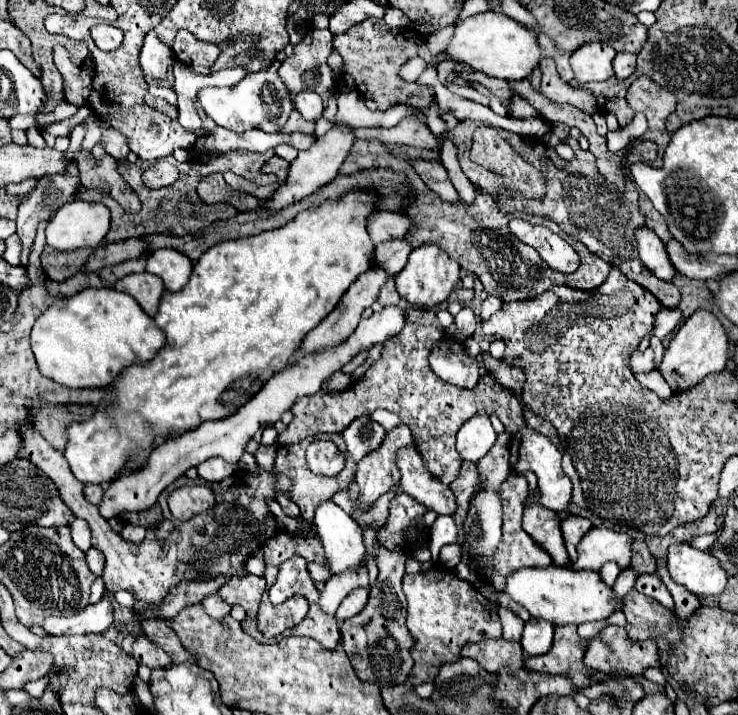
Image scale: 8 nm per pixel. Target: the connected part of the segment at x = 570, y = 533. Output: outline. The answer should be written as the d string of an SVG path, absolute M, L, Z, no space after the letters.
M566 517L560 525L562 529L562 535L564 535L564 543L566 543L566 551L568 551L568 557L570 561L574 563L576 561L576 545L580 543L580 539L588 533L588 529L592 527L592 523L584 517Z

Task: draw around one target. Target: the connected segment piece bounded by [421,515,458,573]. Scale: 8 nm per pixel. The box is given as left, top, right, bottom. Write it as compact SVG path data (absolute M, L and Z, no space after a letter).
M440 515L436 519L436 523L430 529L430 551L432 551L432 559L422 565L421 572L425 573L428 569L434 567L438 562L438 551L440 547L448 545L448 543L456 543L458 539L458 527L456 521L450 515Z

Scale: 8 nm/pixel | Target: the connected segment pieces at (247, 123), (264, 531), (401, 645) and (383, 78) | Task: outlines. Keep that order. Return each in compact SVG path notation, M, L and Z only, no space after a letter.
M274 61L268 69L248 73L240 83L232 87L222 87L222 89L202 89L198 93L200 109L210 117L216 125L232 129L232 131L248 131L248 129L262 129L266 133L276 133L280 127L286 123L290 111L294 109L292 95L284 81L278 77L278 67L280 63Z
M28 421L20 427L20 437L24 443L20 449L20 457L32 461L56 483L60 497L64 499L64 503L68 503L74 517L88 521L92 529L92 547L100 549L106 557L106 567L102 573L106 589L112 593L120 589L134 593L134 597L138 599L134 611L144 609L144 605L162 601L168 589L176 587L180 581L206 581L218 575L244 577L246 561L264 547L264 543L268 541L268 533L270 537L274 537L274 515L268 509L266 499L278 495L276 475L262 467L258 467L258 473L238 471L230 479L210 483L210 489L216 495L216 505L206 513L192 517L190 521L174 521L176 527L168 535L168 539L160 541L154 529L150 529L142 543L130 543L122 539L116 531L112 531L108 521L98 513L96 505L84 499L84 485L72 475L62 451L54 449Z
M380 545L376 563L378 563L378 577L370 587L370 599L362 609L362 613L342 621L340 635L342 635L342 647L348 653L356 675L362 681L384 687L384 685L404 683L412 669L412 657L410 657L412 635L406 629L406 595L402 591L406 553L392 551Z
M364 19L350 27L346 33L336 35L334 49L344 59L344 69L350 73L356 81L358 91L366 97L376 101L380 111L386 111L394 107L396 103L408 103L418 105L422 109L428 109L434 101L434 95L430 93L428 85L420 83L408 83L400 77L400 67L418 55L418 43L416 33L408 29L390 29L384 19Z

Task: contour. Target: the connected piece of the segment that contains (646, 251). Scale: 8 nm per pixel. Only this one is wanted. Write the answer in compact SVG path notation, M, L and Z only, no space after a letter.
M646 225L644 227L636 227L636 245L638 245L638 255L640 255L640 261L658 277L658 279L664 279L664 281L672 281L674 277L674 267L666 255L666 247L664 243L660 241L660 237L648 229Z

